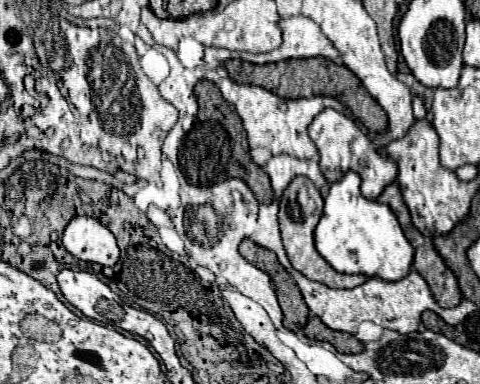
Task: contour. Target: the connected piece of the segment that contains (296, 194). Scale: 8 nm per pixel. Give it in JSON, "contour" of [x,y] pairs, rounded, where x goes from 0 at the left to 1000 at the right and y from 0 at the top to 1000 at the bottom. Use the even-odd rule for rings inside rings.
{"contour":[[[621,456],[604,471],[604,482],[592,492],[588,513],[583,513],[583,555],[579,555],[579,576],[583,576],[583,612],[588,612],[588,628],[592,628],[592,648],[596,648],[596,664],[608,685],[608,695],[617,706],[625,706],[629,716],[638,716],[642,727],[650,732],[667,732],[683,747],[704,747],[704,753],[733,753],[750,737],[763,732],[758,716],[717,716],[717,711],[704,711],[696,706],[679,674],[654,648],[654,622],[650,622],[650,607],[654,607],[654,591],[663,581],[671,560],[671,513],[667,513],[667,497],[654,492],[654,482],[646,477],[646,466]]]}

